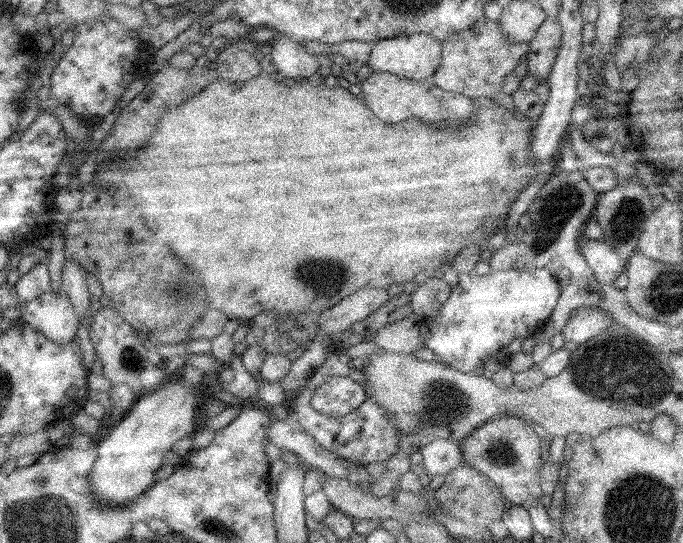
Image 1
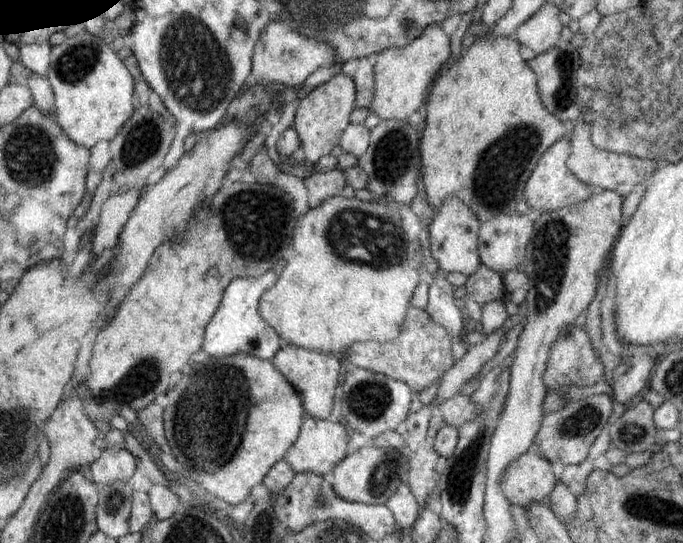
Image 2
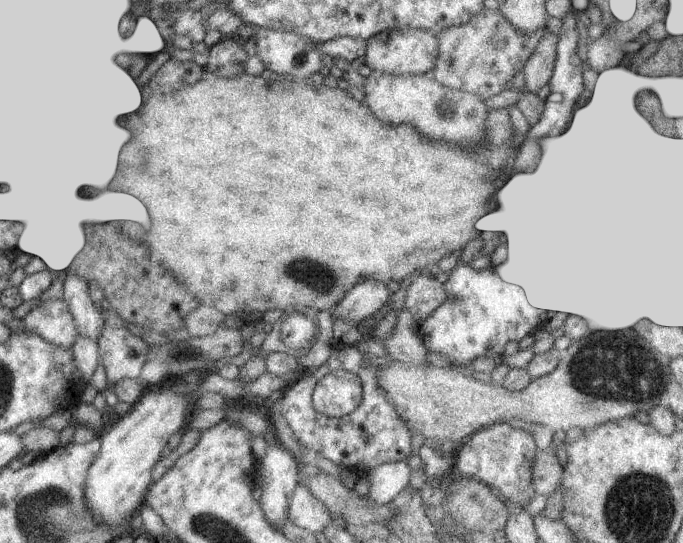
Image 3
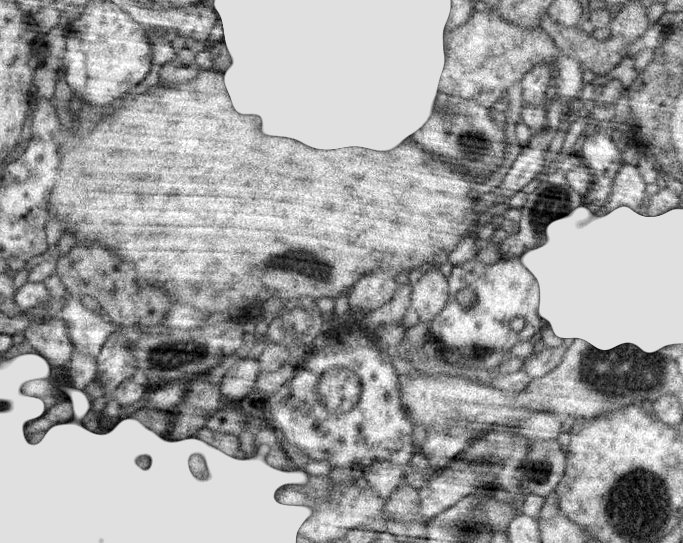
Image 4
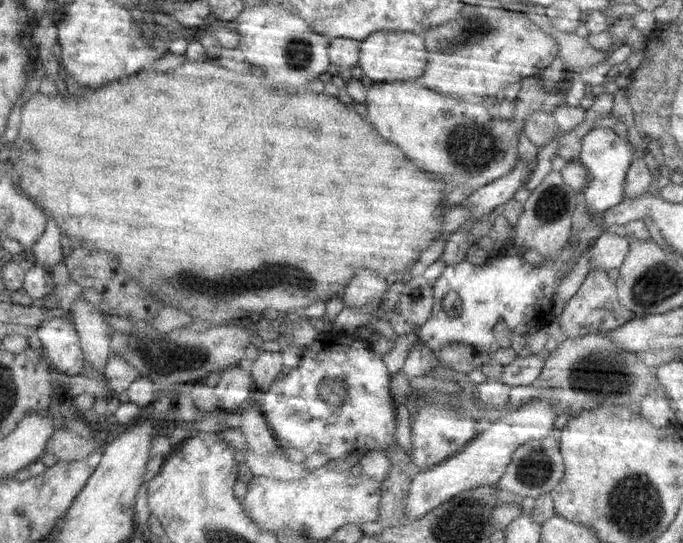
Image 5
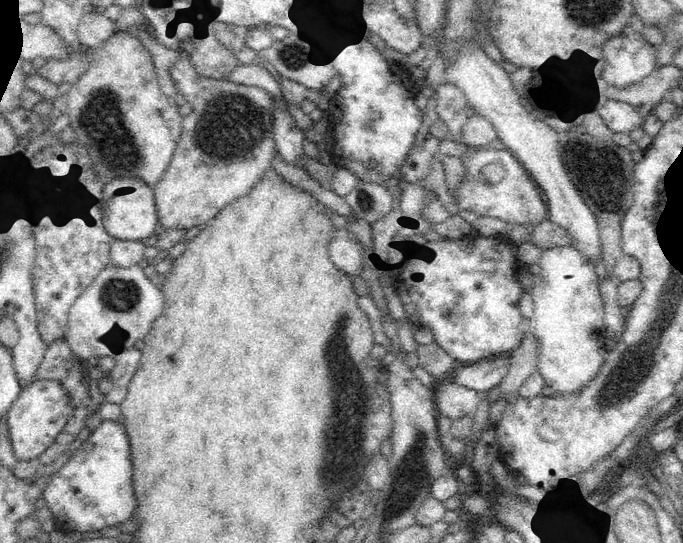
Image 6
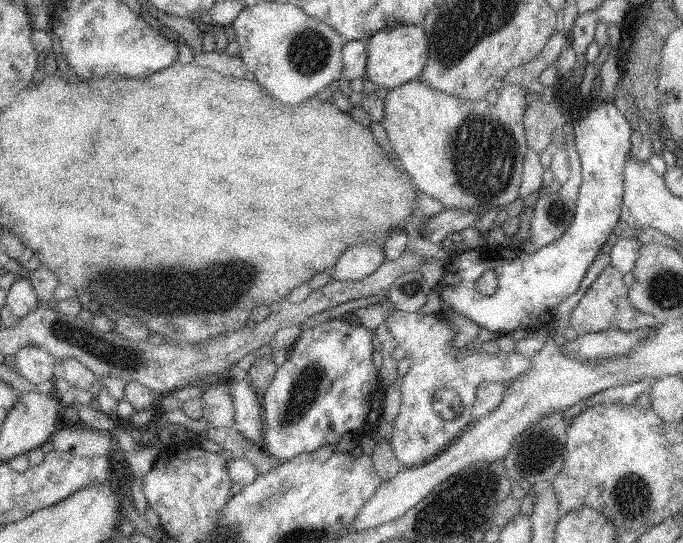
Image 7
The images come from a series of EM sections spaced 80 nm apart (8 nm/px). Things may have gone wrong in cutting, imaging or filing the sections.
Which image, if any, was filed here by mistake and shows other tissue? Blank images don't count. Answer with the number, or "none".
2

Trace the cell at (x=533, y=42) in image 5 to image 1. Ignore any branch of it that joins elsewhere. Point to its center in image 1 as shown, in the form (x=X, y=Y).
(x=474, y=62)

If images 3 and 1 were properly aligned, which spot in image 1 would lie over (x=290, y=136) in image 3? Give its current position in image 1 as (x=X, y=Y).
(x=298, y=136)

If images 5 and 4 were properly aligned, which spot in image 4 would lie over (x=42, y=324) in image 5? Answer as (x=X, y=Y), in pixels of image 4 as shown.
(x=30, y=332)

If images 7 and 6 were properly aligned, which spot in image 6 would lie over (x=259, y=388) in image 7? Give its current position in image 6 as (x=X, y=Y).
(x=448, y=367)

